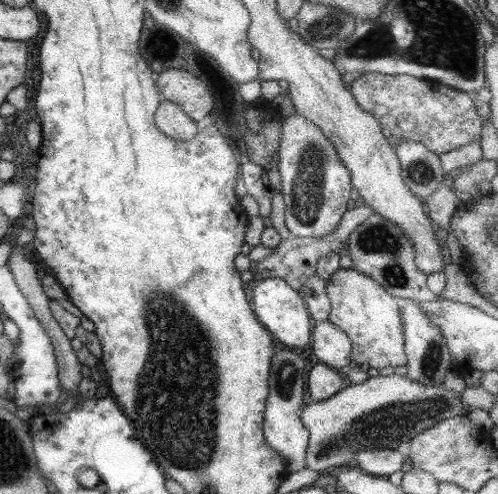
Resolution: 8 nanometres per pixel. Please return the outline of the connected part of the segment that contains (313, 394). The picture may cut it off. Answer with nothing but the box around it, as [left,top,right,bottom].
[306,363,343,404]

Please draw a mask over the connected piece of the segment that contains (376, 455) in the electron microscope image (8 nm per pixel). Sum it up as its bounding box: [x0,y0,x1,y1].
[352,449,403,478]

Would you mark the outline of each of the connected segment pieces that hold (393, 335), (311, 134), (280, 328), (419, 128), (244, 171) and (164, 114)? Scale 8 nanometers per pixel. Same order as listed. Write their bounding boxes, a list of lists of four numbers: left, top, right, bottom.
[[325,268,405,371],[277,114,353,237],[251,278,313,348],[348,72,482,156],[239,162,272,217],[154,99,197,141]]

